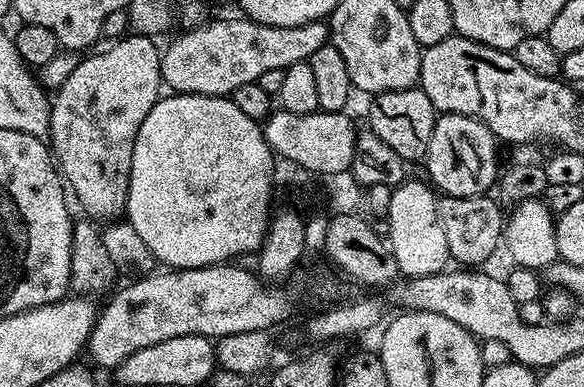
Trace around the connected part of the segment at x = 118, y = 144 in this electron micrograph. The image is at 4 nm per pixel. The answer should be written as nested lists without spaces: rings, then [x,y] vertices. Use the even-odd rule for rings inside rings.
[[[125,34],[111,44],[113,47],[108,47],[105,51],[97,50],[92,53],[97,55],[89,54],[81,58],[74,73],[70,73],[64,84],[54,91],[48,130],[50,150],[65,184],[70,188],[74,199],[76,194],[76,199],[80,202],[80,207],[84,210],[81,212],[96,221],[101,221],[100,219],[116,221],[125,214],[134,141],[138,137],[142,121],[146,121],[146,113],[154,109],[157,99],[162,95],[160,77],[162,51],[159,46],[156,48],[155,38],[145,35]]]

